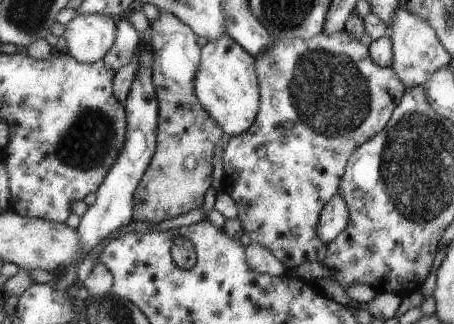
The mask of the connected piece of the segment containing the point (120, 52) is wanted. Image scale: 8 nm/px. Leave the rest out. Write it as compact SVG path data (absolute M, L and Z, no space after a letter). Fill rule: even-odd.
M119 18L118 36L102 61L108 69L119 70L133 58L139 42L139 33L131 27L127 19Z

